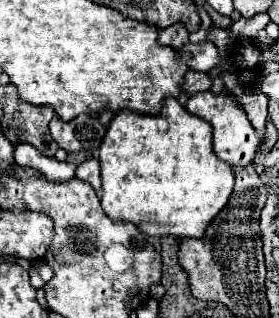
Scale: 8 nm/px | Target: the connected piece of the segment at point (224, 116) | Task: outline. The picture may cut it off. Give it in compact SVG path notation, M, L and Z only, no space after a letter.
M197 92L197 94L189 96L189 100L185 102L185 108L193 116L207 120L213 126L213 148L221 160L229 162L231 166L247 166L255 158L261 136L253 130L251 122L247 120L247 114L239 106L235 106L233 96L213 94L213 92Z

